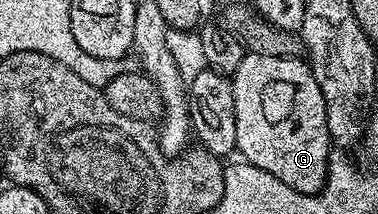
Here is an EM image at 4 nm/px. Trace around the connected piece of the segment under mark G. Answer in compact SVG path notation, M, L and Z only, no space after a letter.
M248 53L231 80L238 125L236 151L244 154L241 155L243 162L278 177L278 181L290 185L292 191L303 195L323 192L328 181L328 160L334 144L326 125L326 101L322 97L322 89L318 89L318 81L314 81L312 68L300 57L266 57Z

